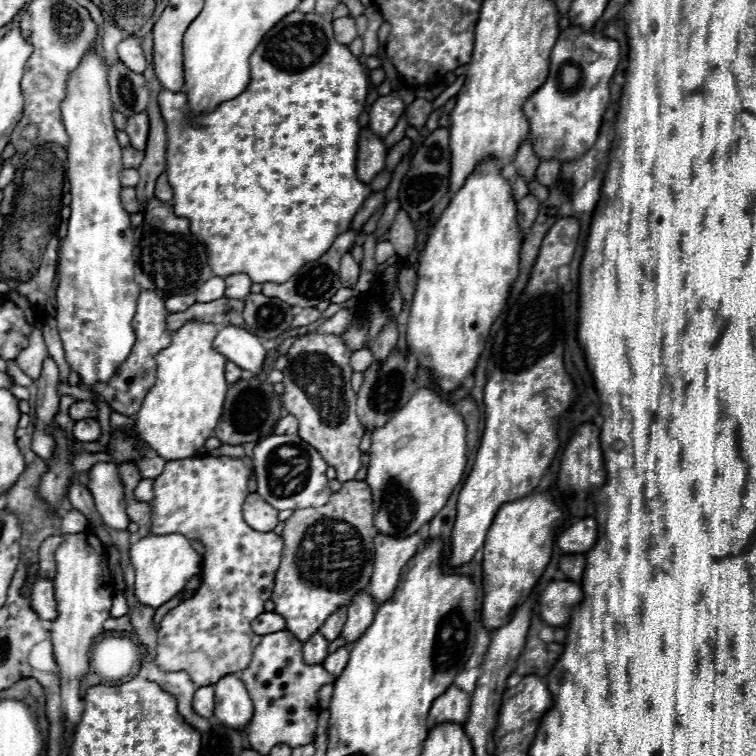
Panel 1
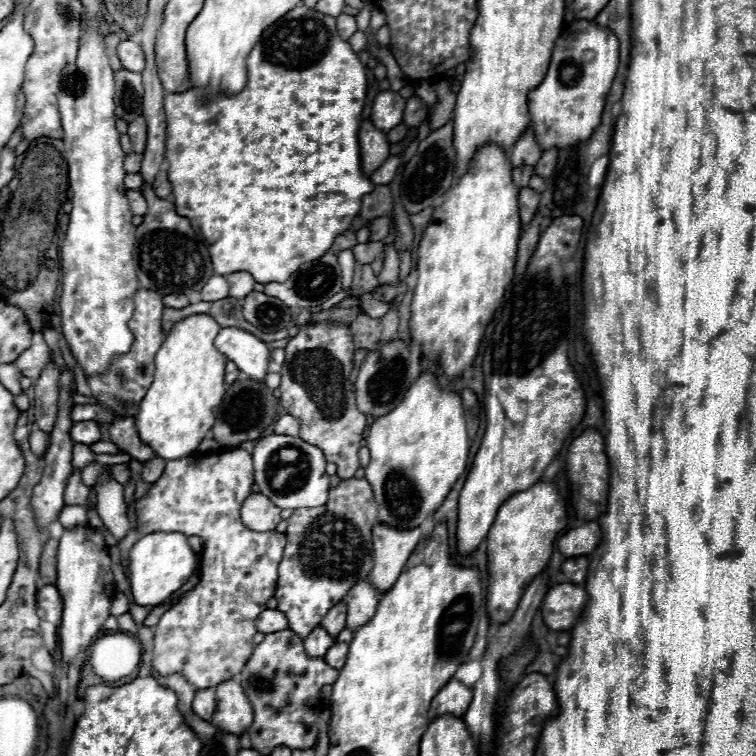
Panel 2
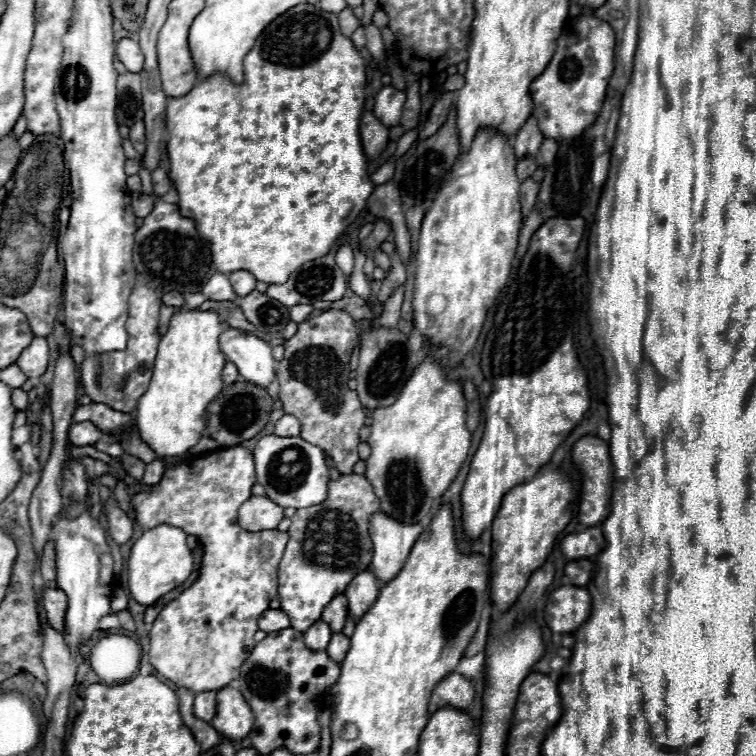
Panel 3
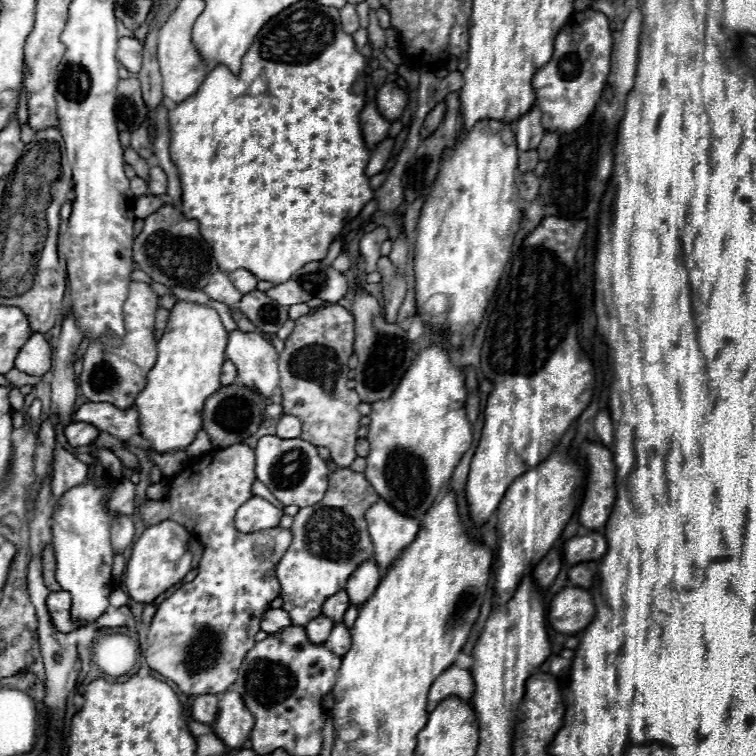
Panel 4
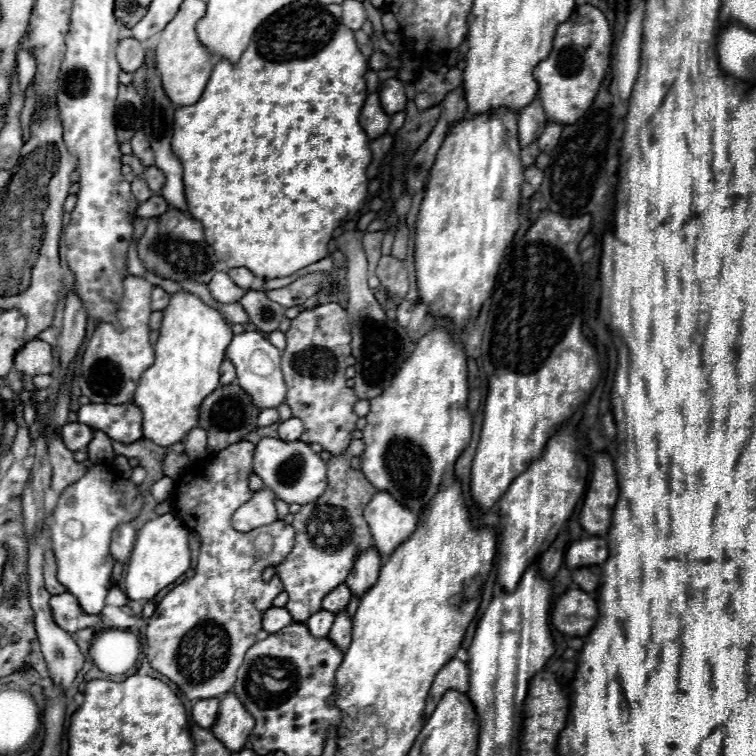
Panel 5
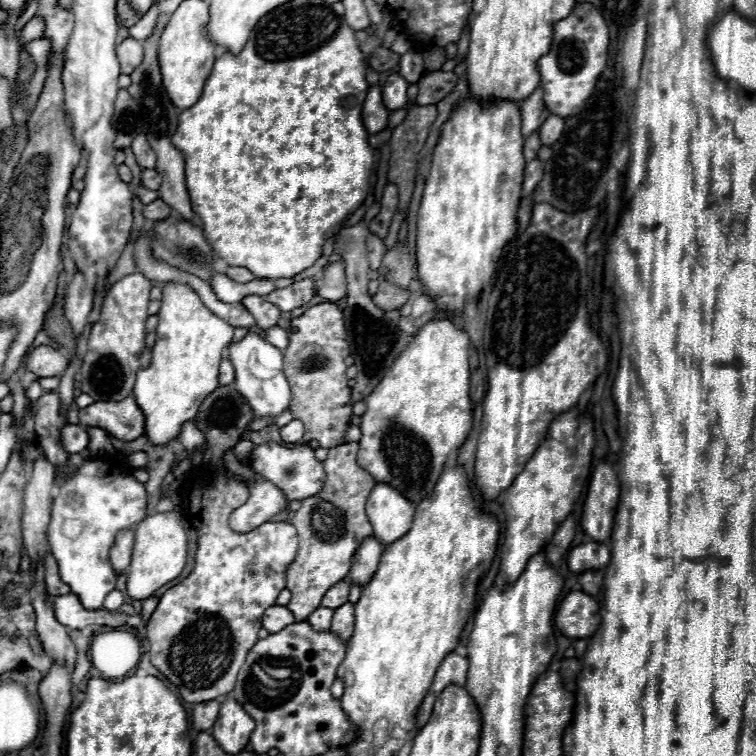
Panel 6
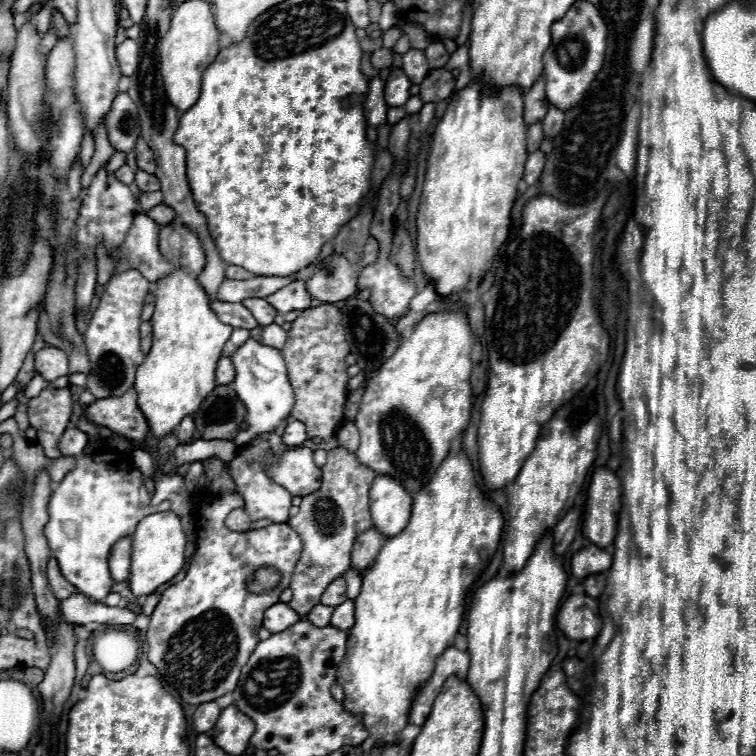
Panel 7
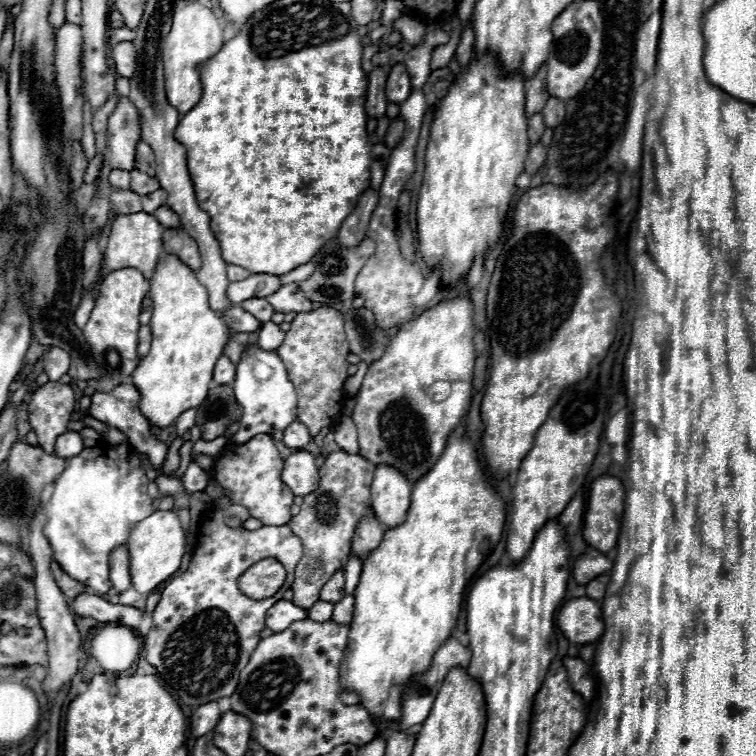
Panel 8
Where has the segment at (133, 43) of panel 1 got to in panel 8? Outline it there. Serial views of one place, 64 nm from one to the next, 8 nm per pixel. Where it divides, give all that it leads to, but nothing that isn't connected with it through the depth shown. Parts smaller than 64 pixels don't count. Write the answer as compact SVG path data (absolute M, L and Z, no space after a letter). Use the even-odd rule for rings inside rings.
M118 42L114 46L114 60L116 60L116 70L120 76L130 78L136 70L136 48L132 42Z

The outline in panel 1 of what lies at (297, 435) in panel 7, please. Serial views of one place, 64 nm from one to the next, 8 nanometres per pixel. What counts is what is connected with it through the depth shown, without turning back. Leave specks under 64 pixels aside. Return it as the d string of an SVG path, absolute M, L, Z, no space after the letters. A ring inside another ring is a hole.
M284 416L280 418L280 422L276 424L276 434L298 434L298 420L294 416Z

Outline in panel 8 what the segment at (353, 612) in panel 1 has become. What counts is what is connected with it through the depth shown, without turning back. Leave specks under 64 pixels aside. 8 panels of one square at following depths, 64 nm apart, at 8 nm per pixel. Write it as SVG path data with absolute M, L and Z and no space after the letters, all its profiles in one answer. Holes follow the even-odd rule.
M370 512L358 526L356 536L352 540L352 554L360 560L366 560L370 552L374 552L384 536L384 526L376 520L376 516Z

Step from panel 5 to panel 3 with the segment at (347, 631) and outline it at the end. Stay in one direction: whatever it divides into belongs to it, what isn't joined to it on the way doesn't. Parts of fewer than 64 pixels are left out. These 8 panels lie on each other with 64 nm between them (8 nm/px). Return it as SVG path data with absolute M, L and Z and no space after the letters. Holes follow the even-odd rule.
M338 632L338 634L332 636L332 640L330 640L328 648L326 648L326 654L328 654L334 662L340 664L340 662L344 660L346 652L348 652L348 644L350 644L350 640L348 640L342 632Z

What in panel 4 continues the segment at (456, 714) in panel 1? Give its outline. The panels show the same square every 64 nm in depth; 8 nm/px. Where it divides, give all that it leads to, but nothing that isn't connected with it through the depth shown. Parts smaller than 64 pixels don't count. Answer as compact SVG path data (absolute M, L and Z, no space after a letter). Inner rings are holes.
M454 664L446 672L442 672L438 676L438 680L432 684L430 696L428 696L428 712L432 712L442 700L446 700L450 696L456 696L464 702L470 702L472 694L474 694L472 674Z

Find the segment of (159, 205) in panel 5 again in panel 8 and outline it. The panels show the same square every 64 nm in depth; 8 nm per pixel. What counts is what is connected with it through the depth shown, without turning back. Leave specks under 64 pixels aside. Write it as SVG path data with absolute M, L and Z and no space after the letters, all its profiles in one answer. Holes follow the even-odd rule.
M166 204L160 206L158 210L154 210L152 216L156 216L156 220L160 220L160 224L162 224L164 228L176 228L176 226L180 226L180 218L178 218L176 212L174 212L172 208L168 208Z

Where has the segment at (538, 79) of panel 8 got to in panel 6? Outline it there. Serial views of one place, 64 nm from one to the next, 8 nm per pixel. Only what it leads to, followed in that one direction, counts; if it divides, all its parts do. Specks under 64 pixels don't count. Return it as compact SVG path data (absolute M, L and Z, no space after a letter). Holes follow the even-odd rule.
M536 88L536 92L520 104L520 114L522 114L522 136L528 138L550 116L550 112L544 108L542 102L542 88Z

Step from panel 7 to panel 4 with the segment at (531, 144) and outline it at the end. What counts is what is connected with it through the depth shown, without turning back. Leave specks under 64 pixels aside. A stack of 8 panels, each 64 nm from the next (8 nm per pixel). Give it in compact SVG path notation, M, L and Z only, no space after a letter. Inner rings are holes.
M528 150L528 152L522 152L520 158L518 158L518 170L520 174L526 174L526 172L532 172L538 164L538 152L536 150Z

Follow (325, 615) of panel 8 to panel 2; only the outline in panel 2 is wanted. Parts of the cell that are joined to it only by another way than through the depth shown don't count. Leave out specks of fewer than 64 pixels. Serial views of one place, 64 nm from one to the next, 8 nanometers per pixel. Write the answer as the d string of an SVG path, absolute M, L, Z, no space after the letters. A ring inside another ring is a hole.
M322 626L314 628L310 632L310 636L304 638L304 648L310 658L322 658L332 644L334 644L334 638L328 636L328 632L324 632Z

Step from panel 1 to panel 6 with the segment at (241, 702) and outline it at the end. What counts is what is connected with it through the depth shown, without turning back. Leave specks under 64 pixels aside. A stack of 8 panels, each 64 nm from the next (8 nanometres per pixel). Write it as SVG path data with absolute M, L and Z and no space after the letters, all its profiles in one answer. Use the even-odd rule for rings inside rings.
M228 698L220 706L220 716L212 728L212 736L228 754L240 754L250 740L254 730L254 720L244 712L244 708Z

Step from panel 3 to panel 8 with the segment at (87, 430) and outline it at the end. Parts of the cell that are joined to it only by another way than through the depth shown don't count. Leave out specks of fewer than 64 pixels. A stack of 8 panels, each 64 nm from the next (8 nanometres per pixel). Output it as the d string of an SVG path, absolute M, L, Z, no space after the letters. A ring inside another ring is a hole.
M64 432L56 440L56 456L60 456L60 458L78 456L82 450L84 450L84 442L82 442L80 432Z

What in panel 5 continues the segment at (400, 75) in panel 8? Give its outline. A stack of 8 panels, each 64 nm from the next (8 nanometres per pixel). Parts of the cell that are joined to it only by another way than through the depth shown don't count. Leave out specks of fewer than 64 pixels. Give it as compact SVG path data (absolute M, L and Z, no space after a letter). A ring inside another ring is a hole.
M390 78L380 88L380 104L388 116L394 116L396 112L404 112L406 108L406 94L400 80Z

